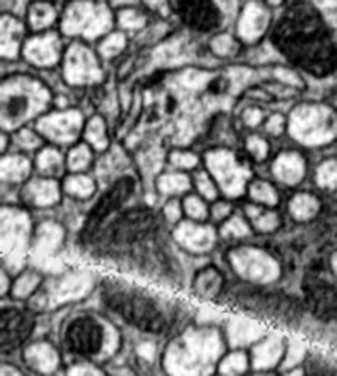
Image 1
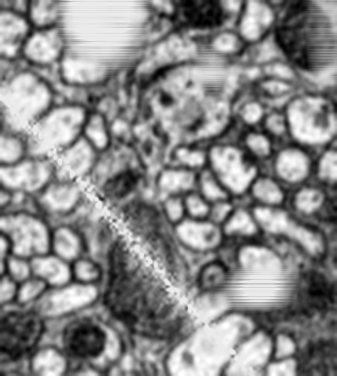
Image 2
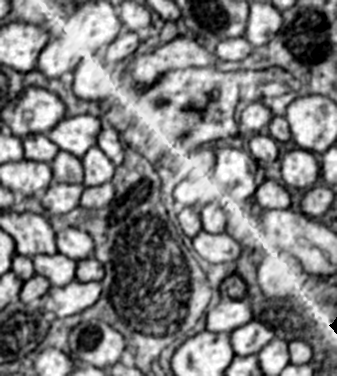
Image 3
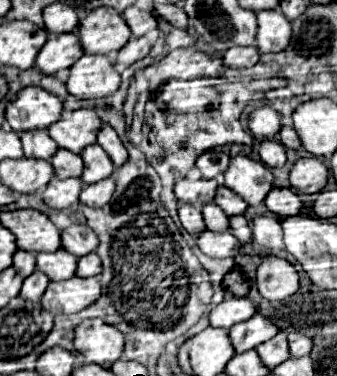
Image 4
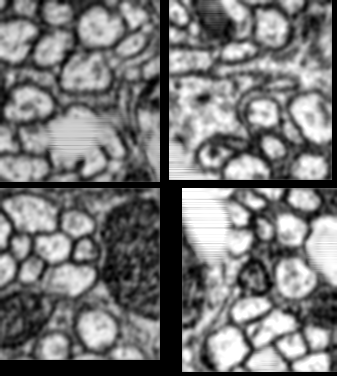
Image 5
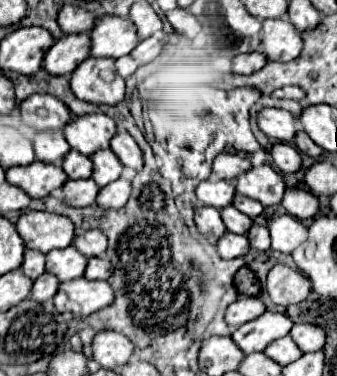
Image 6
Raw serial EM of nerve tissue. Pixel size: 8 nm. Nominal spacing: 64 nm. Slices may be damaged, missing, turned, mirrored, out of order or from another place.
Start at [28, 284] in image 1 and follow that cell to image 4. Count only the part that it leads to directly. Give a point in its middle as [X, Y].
[33, 287]

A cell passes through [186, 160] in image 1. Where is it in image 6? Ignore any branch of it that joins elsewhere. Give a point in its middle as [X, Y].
[226, 166]

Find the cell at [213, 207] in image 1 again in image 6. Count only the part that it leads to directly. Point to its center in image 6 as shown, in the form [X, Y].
[258, 236]

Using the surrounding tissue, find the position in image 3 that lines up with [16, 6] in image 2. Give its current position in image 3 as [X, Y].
[29, 15]

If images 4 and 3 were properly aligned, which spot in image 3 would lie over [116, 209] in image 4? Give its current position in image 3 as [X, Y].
[121, 213]

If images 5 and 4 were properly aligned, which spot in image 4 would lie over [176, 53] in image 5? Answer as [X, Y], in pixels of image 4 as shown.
[182, 62]

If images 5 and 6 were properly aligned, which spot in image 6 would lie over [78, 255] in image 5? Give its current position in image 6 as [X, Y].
[87, 271]

